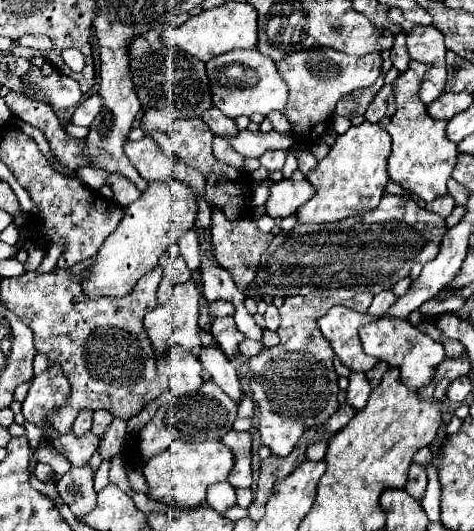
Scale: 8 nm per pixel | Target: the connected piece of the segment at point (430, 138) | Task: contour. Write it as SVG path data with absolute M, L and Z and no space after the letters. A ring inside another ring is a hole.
M410 61L410 67L406 73L400 75L396 83L396 105L398 111L392 115L392 121L388 123L386 131L392 137L392 155L388 159L388 175L396 183L400 183L404 189L416 193L422 201L432 203L436 197L446 195L446 181L450 179L456 161L458 161L458 145L448 139L446 135L446 121L432 119L428 115L426 105L420 101L420 83L424 79L424 73L430 67L426 63Z

